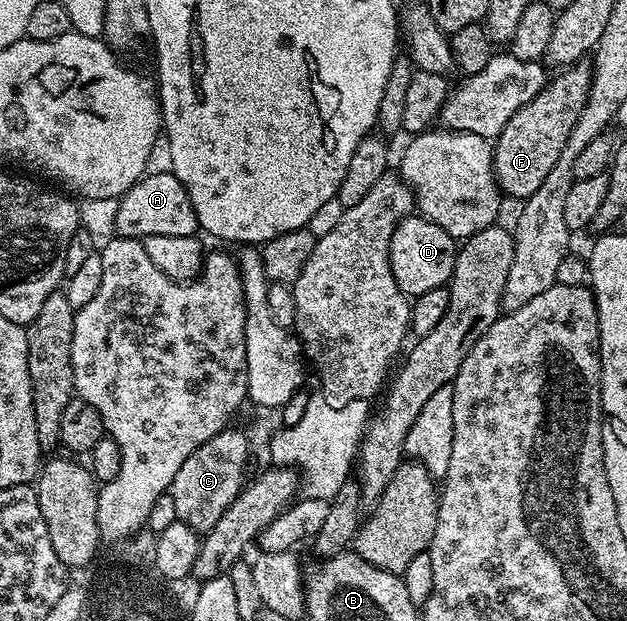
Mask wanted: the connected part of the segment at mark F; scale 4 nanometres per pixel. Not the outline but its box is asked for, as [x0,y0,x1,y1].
[493,62,592,202]

